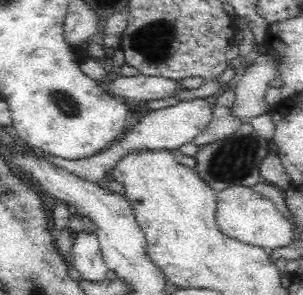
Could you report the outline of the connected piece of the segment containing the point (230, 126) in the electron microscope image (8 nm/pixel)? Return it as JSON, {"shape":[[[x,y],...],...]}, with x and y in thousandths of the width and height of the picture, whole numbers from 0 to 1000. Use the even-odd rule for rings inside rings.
{"shape":[[[713,349],[696,356],[693,386],[700,386],[693,417],[653,461],[634,471],[640,492],[653,492],[657,505],[670,492],[739,471],[776,451],[799,420],[785,400],[772,400],[759,386],[759,366],[733,363]]]}

